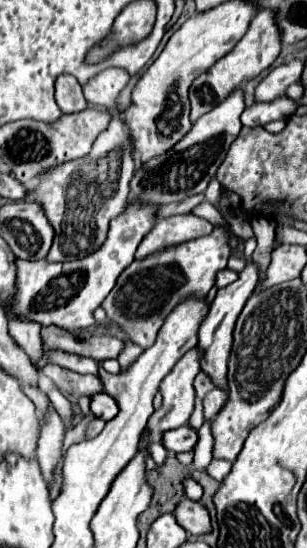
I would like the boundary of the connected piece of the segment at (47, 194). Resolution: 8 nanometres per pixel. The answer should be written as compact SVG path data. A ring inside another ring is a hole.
M113 120L95 140L89 156L61 164L59 168L39 176L41 184L33 188L27 198L43 204L47 218L55 228L55 240L51 252L47 254L49 262L61 262L61 254L87 256L103 244L107 238L109 220L115 214L119 216L119 212L127 206L129 182L135 170L129 144L127 128L123 128L121 120Z

